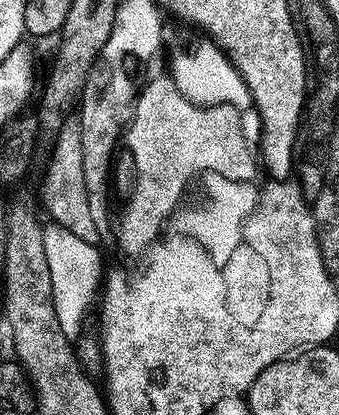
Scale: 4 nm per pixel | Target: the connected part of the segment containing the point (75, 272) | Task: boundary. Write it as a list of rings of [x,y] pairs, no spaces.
[[[54,222],[43,224],[43,237],[45,258],[49,261],[49,278],[53,278],[53,306],[57,310],[57,322],[68,338],[74,338],[84,329],[83,318],[87,314],[87,307],[94,300],[96,303],[105,269],[105,257],[98,252],[100,249],[96,245],[83,242],[76,234],[71,234]]]

